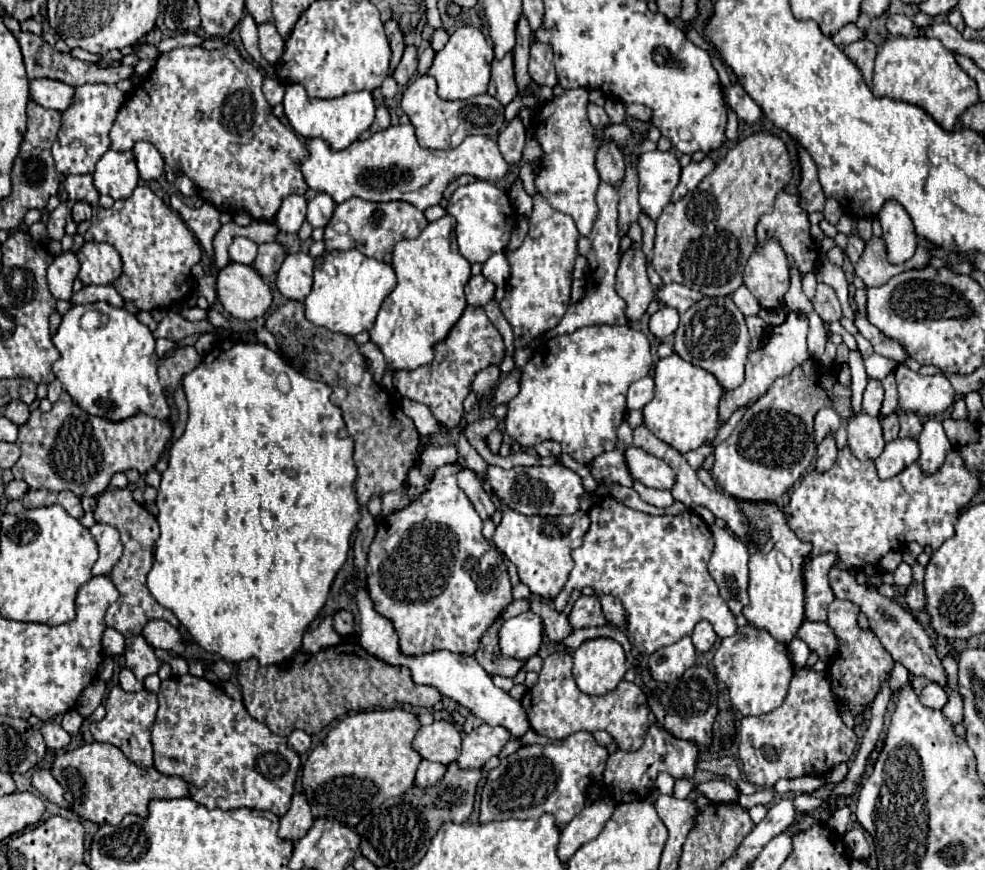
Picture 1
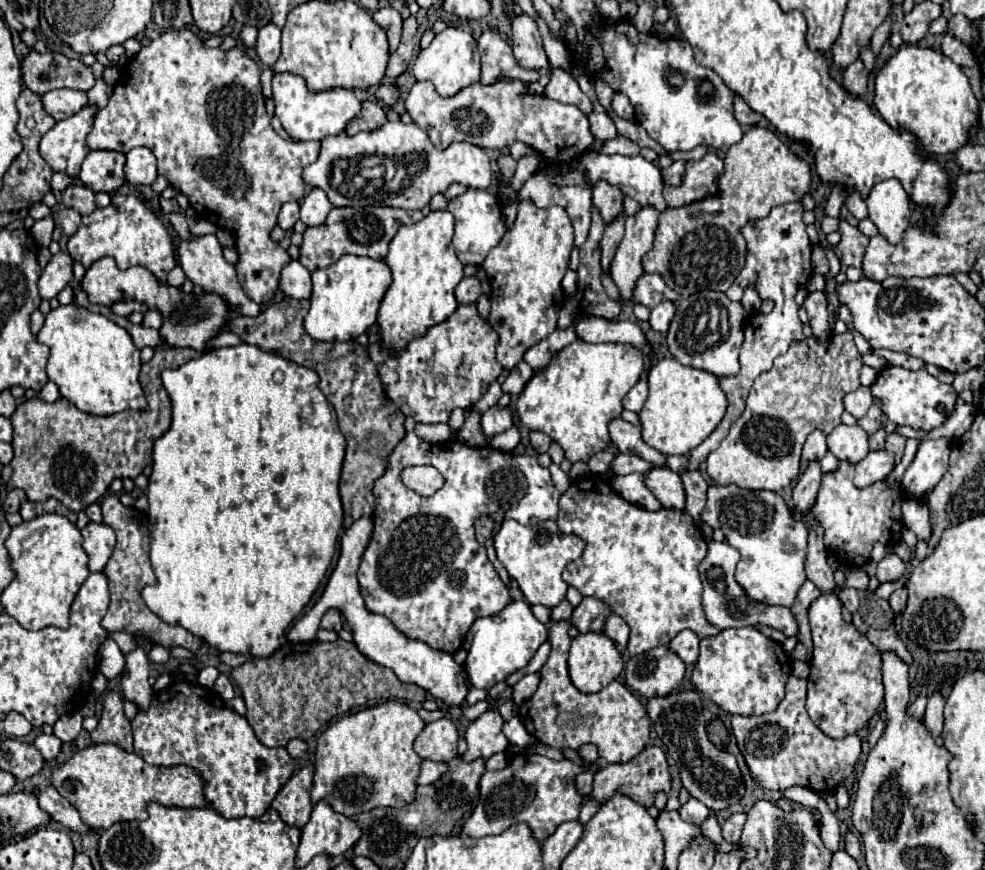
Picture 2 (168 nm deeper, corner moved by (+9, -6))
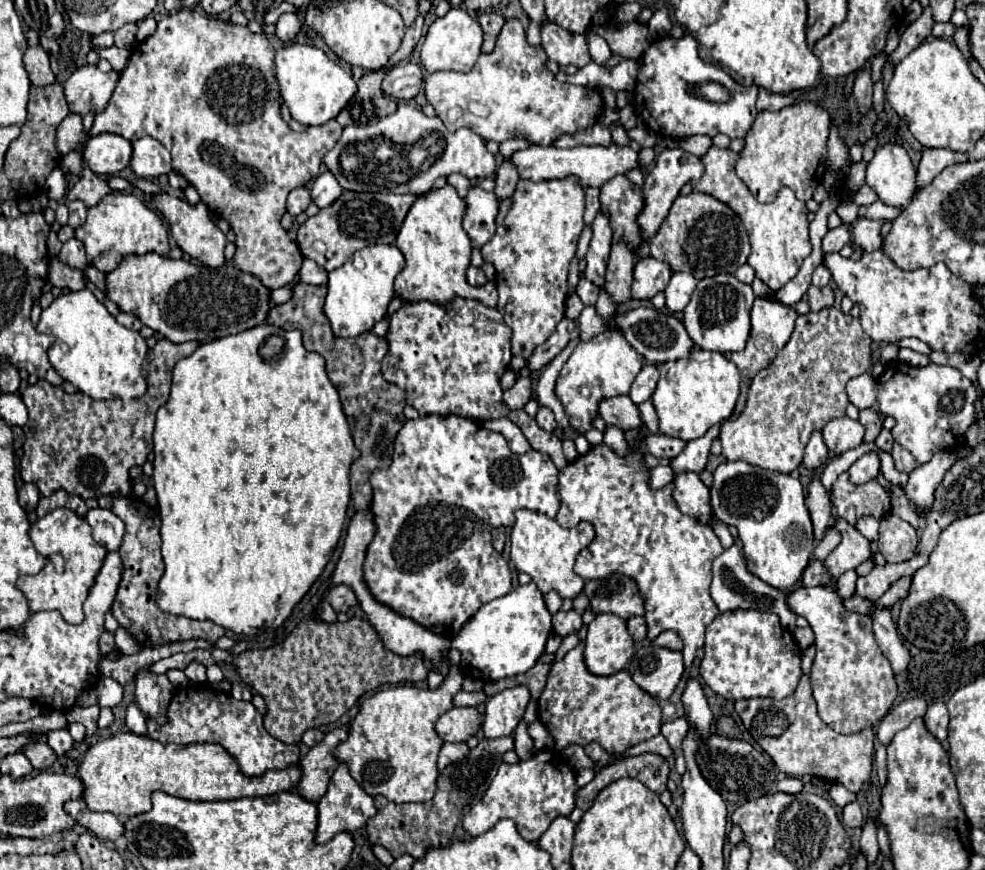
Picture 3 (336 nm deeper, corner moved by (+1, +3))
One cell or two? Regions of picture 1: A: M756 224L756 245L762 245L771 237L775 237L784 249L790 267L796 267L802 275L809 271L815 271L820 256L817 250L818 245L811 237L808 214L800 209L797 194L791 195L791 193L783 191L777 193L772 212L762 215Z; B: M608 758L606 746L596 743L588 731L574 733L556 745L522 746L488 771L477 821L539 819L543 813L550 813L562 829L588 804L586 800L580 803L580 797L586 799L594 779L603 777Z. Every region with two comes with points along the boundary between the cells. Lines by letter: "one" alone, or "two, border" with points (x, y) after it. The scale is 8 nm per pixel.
A: one
B: one

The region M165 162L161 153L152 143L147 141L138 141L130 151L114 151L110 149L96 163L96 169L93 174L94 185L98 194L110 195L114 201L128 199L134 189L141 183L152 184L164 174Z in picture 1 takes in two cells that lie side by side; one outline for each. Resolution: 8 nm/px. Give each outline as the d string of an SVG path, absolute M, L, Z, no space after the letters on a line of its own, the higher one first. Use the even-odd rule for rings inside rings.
M138 141L131 149L137 163L140 178L144 184L152 184L164 174L164 158L152 143Z
M106 151L96 163L93 181L98 194L110 195L115 202L128 199L142 183L133 151Z

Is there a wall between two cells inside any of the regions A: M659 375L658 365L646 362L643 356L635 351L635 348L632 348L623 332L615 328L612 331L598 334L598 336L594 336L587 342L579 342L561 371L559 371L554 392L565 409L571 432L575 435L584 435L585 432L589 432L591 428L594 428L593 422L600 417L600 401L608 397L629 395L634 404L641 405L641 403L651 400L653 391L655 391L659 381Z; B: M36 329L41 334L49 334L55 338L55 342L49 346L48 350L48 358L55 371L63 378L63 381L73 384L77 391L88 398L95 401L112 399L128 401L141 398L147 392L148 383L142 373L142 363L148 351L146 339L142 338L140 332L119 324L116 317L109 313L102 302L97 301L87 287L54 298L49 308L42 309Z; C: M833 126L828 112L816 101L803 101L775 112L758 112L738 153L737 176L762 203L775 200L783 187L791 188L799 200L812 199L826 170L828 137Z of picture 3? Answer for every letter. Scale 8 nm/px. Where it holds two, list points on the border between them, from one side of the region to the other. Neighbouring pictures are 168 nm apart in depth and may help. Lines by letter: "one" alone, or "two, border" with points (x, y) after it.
A: two, border (646, 362), (630, 384), (629, 394)
B: one
C: one

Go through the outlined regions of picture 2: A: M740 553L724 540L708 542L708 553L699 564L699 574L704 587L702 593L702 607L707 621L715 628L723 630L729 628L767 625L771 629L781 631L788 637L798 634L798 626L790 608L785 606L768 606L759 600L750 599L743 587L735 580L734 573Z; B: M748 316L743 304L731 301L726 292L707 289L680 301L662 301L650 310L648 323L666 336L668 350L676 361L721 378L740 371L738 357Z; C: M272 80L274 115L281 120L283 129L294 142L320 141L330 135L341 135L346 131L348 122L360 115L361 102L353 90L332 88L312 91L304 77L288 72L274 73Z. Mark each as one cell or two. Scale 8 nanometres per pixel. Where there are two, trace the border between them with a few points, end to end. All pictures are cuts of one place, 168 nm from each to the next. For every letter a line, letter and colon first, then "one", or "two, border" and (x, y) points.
A: one
B: two, border (678, 301), (675, 314), (670, 320), (665, 334)
C: one

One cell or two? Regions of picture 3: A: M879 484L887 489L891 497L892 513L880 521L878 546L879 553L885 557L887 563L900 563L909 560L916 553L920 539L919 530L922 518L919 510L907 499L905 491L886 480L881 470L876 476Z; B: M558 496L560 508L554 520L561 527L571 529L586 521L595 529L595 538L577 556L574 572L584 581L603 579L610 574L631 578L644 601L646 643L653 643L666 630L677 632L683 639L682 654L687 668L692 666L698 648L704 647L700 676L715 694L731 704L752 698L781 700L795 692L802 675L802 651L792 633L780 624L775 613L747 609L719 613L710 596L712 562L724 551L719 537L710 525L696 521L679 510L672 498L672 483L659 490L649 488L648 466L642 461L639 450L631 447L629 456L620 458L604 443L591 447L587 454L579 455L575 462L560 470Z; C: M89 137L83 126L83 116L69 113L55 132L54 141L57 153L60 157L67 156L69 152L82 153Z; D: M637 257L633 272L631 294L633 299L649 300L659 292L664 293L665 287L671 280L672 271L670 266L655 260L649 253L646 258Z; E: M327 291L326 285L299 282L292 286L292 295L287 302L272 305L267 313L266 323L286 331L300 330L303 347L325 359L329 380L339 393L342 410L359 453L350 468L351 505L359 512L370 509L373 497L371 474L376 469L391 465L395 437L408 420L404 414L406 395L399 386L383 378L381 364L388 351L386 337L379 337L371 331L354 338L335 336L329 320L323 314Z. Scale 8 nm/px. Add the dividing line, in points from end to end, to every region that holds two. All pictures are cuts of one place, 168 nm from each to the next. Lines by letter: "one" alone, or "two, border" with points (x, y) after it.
A: two, border (892, 514), (904, 519), (917, 531)
B: two, border (720, 613), (706, 626), (703, 640), (704, 646)
C: one
D: one
E: one

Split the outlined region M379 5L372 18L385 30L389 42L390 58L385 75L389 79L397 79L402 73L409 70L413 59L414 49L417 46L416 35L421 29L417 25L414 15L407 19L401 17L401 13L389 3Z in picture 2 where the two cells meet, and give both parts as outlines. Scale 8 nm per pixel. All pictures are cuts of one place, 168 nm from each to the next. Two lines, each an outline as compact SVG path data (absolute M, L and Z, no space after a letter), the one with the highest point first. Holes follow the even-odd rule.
M385 3L385 5L386 7L383 7L383 4L379 5L379 8L371 14L374 21L385 30L389 42L389 51L390 54L393 54L401 42L404 19L401 17L401 13L391 4Z
M409 15L405 18L402 24L401 42L398 49L393 54L390 54L389 62L386 67L385 75L389 79L397 79L402 73L409 70L413 59L415 59L414 49L417 46L416 35L421 29L417 25L414 15Z

